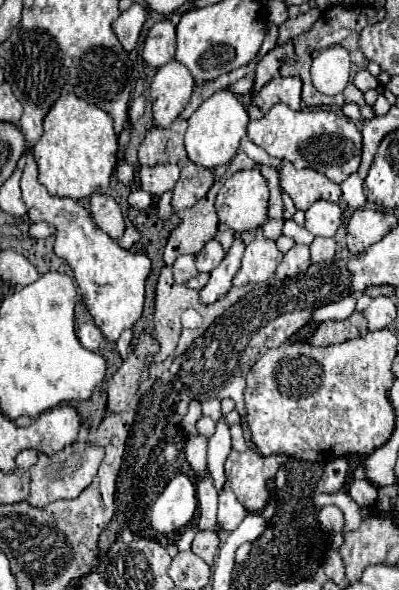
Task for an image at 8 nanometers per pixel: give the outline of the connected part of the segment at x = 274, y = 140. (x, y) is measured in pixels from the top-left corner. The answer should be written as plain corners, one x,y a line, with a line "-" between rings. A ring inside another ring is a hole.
277,103
259,121
249,121
249,139
265,149
271,157
287,159
295,167
311,167
327,175
333,183
343,183
359,169
361,161
361,133
351,119
333,111
291,111
287,105

